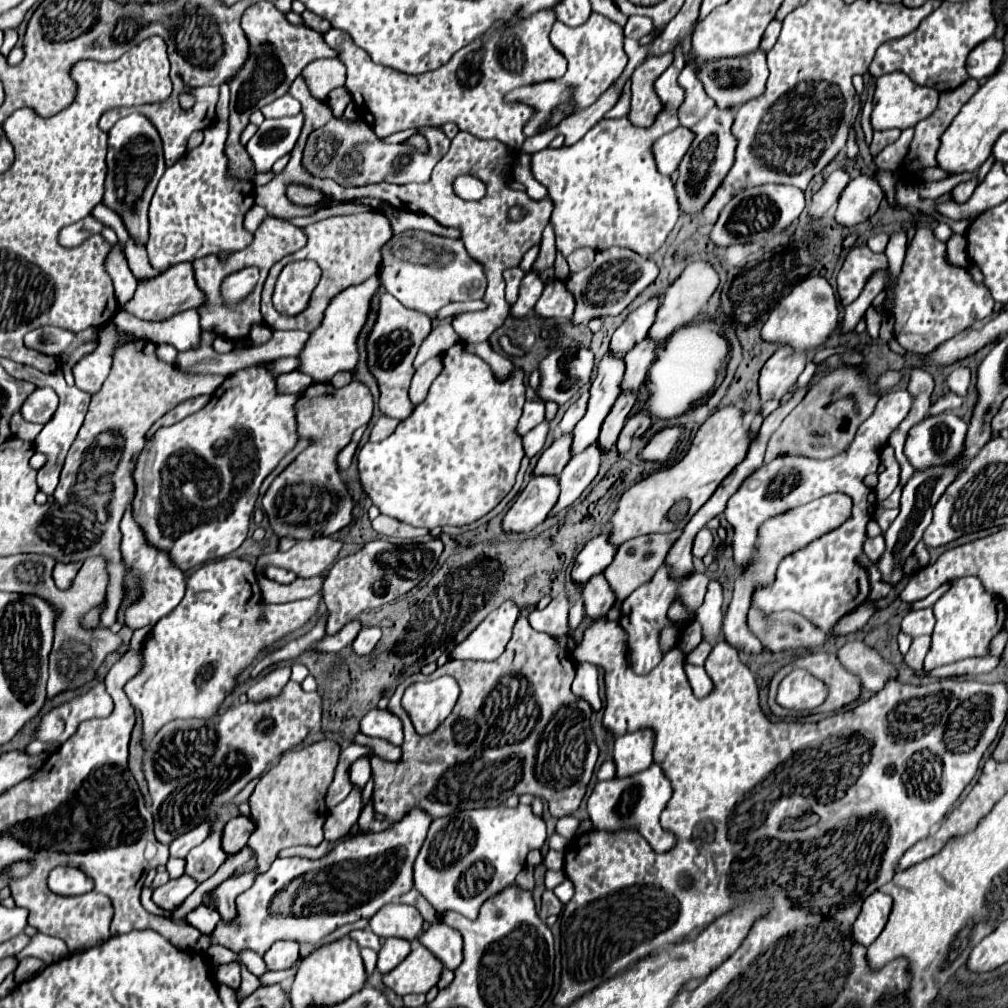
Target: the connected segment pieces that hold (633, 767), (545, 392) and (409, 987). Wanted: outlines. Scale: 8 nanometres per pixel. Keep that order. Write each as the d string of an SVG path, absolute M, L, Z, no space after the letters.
M649 731L629 733L617 739L613 749L613 761L617 767L615 777L623 779L649 769L653 765L651 749L653 749L653 735L649 735Z
M559 347L541 361L539 397L567 403L593 373L593 353L587 347Z
M415 943L407 959L403 959L401 965L383 975L383 983L397 995L427 993L433 985L437 985L441 971L443 963L429 949Z

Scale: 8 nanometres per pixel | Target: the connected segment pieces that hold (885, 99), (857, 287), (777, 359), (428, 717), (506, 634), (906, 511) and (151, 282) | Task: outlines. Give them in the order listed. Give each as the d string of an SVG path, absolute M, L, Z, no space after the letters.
M889 73L877 79L875 97L873 97L873 113L871 113L871 125L875 131L883 129L909 129L915 127L921 119L929 117L937 109L939 91L933 87L923 87L913 83L905 73Z
M861 245L849 251L839 275L837 275L837 293L841 299L841 305L853 303L859 293L863 291L863 285L873 269L881 269L887 265L885 255L877 255L869 251L869 247Z
M777 349L761 369L759 377L759 395L761 401L781 399L791 385L795 385L797 377L805 369L807 355L789 355L789 351Z
M439 677L435 681L409 685L403 695L403 707L409 713L417 733L427 735L449 717L457 699L457 681L453 677Z
M505 601L501 607L491 611L481 625L465 639L465 643L457 645L451 653L451 659L497 659L507 641L511 639L513 623L519 617L519 607L515 601Z
M935 467L933 471L919 471L919 473L915 473L909 479L909 483L907 483L907 487L903 489L903 495L901 495L901 513L897 515L897 519L889 527L889 531L883 535L885 537L885 543L887 543L887 551L881 557L881 561L879 561L879 569L881 569L885 581L889 581L889 583L895 585L903 577L903 573L901 573L903 559L907 559L909 553L913 551L913 547L919 543L923 531L931 523L931 513L933 513L935 503L939 501L939 497L943 495L943 491L955 479L957 477L953 475L953 471L945 471L945 467Z
M177 263L169 267L167 271L159 273L155 279L137 279L137 281L139 285L137 285L133 299L121 305L121 309L129 311L131 315L139 319L169 319L171 315L199 307L203 303L203 293L195 283L191 263Z

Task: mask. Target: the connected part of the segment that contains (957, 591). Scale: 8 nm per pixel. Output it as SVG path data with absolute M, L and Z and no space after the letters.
M963 577L963 579L957 579L953 581L953 587L933 605L933 613L935 613L935 629L933 629L933 635L931 635L931 649L925 657L925 669L935 669L935 667L941 667L941 665L949 665L949 663L955 663L955 661L961 661L961 659L967 659L967 657L989 657L989 645L991 645L991 639L1003 631L1003 625L1005 625L1005 603L1001 599L997 599L995 595L989 595L983 587L983 583L979 581L979 577Z

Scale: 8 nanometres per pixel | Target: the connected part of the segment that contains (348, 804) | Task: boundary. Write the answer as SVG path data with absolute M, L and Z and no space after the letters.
M353 787L349 797L343 803L339 803L339 807L329 811L325 827L323 827L327 841L341 839L351 831L351 827L357 823L357 819L361 815L361 809L363 809L361 797L363 797L363 789Z

